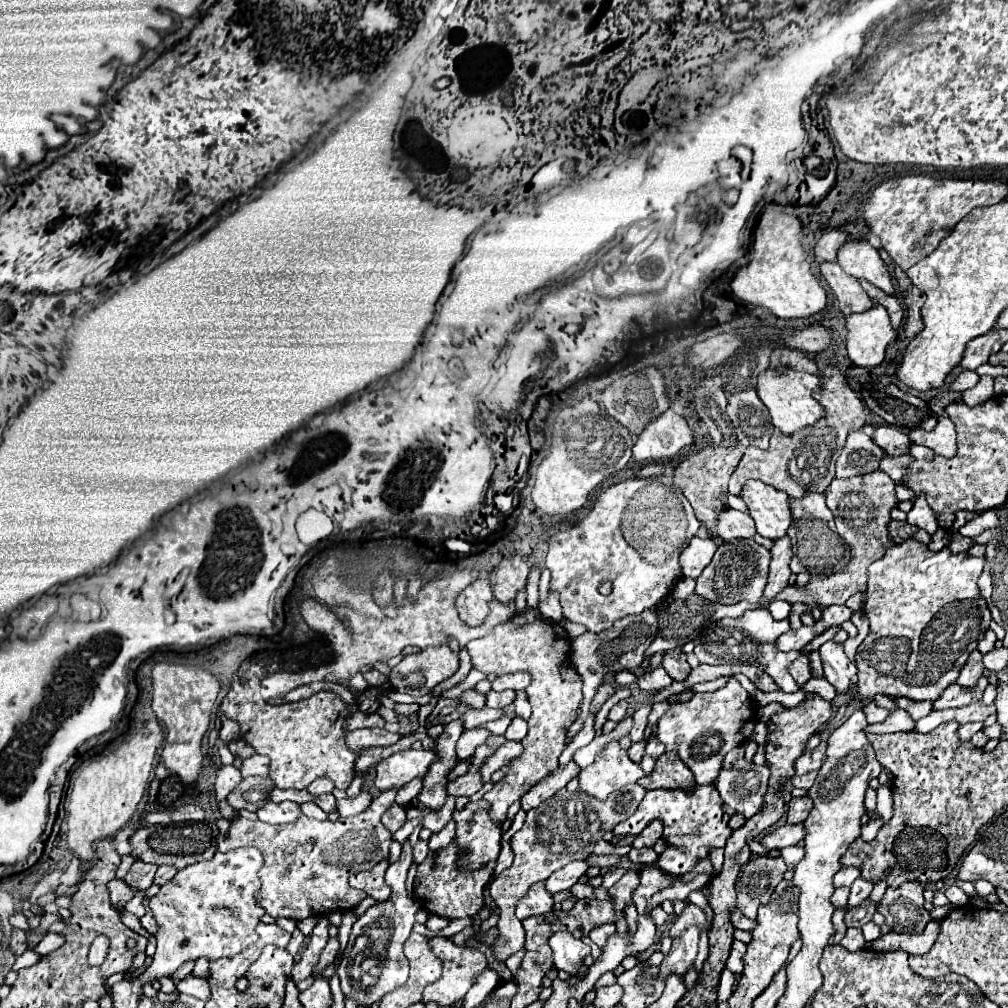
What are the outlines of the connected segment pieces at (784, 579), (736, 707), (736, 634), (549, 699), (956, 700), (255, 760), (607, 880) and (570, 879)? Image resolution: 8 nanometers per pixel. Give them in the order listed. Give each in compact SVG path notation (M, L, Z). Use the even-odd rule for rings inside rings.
M788 536L774 540L772 546L772 562L770 562L770 574L768 574L768 582L764 588L764 596L760 600L762 606L768 606L768 602L782 592L782 588L788 586L788 578L790 578L790 558L792 558L792 542Z
M730 678L730 682L708 694L694 694L688 702L676 702L670 704L666 714L658 720L658 732L656 738L666 746L666 750L676 750L680 760L692 770L694 780L698 784L712 784L714 776L718 776L718 768L722 768L722 760L728 750L738 746L740 742L748 740L752 730L756 726L756 710L750 702L748 692L740 686L736 678ZM716 734L722 738L722 748L712 752L710 756L696 756L694 746L704 740L704 736Z
M758 608L746 612L742 618L726 618L710 624L694 638L694 654L702 664L756 664L762 666L766 674L774 678L780 692L796 692L798 684L788 672L788 666L800 656L800 652L780 652L774 648L778 637L790 630L790 620L774 620L768 608Z
M526 608L524 612L516 612L510 620L494 626L494 630L490 634L486 634L478 640L470 640L466 644L466 648L472 658L472 668L476 668L485 675L493 673L496 676L502 676L515 672L528 672L532 676L530 684L526 686L528 702L532 706L532 716L528 718L528 734L522 738L524 750L518 758L506 762L510 766L508 774L500 782L494 782L494 788L484 794L484 798L492 804L490 818L492 820L498 818L500 822L504 822L508 806L512 802L520 800L520 796L524 796L534 784L538 784L538 780L542 780L542 776L548 776L554 768L558 768L558 758L568 744L566 732L568 732L570 724L578 718L578 710L580 710L580 702L582 702L582 682L578 682L578 680L568 682L560 676L560 668L570 662L570 636L566 634L566 630L562 628L560 622L544 618L536 608Z
M982 676L978 680L978 684L968 692L966 688L960 688L958 684L952 684L950 688L946 688L942 692L942 696L938 700L932 702L932 710L938 710L938 708L952 708L952 706L964 706L964 704L970 704L976 702L982 698L984 694L984 680L986 676Z
M254 754L242 760L240 766L242 776L268 776L268 760L262 754Z
M633 866L633 867L630 867L629 869L617 868L617 869L616 869L615 871L613 871L613 872L611 872L611 871L608 871L608 872L607 872L607 873L606 873L606 874L605 874L603 877L602 877L602 878L603 878L602 886L604 886L604 887L605 887L605 888L607 888L607 889L608 889L608 888L610 888L610 887L612 887L612 886L613 886L613 885L614 885L614 884L615 884L615 883L616 883L616 882L617 882L617 881L618 881L618 880L619 880L619 879L620 879L620 878L621 878L623 875L625 875L625 874L627 873L627 871L628 871L628 870L630 870L630 869L636 869L636 868Z
M578 860L578 862L570 862L564 868L560 868L558 872L554 872L548 880L546 880L546 890L550 890L552 894L562 892L562 890L570 890L588 870L588 862L586 860Z

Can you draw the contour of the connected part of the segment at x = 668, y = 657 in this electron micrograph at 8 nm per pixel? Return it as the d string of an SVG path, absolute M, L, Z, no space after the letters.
M674 648L674 650L666 652L664 658L662 658L662 668L676 682L686 680L688 674L690 674L690 664L686 662L686 654L682 652L682 648Z

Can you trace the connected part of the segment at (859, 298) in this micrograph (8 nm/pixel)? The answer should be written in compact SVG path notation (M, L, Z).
M822 262L820 274L828 282L844 316L850 316L854 312L864 312L874 304L872 298L862 290L858 280L846 274L836 262Z

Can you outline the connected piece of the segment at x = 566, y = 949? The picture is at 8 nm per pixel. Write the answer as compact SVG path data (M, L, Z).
M558 932L558 934L550 936L548 944L554 950L554 954L552 954L554 968L566 970L570 974L576 974L582 966L584 956L590 954L590 948L582 940L570 936L568 932Z

